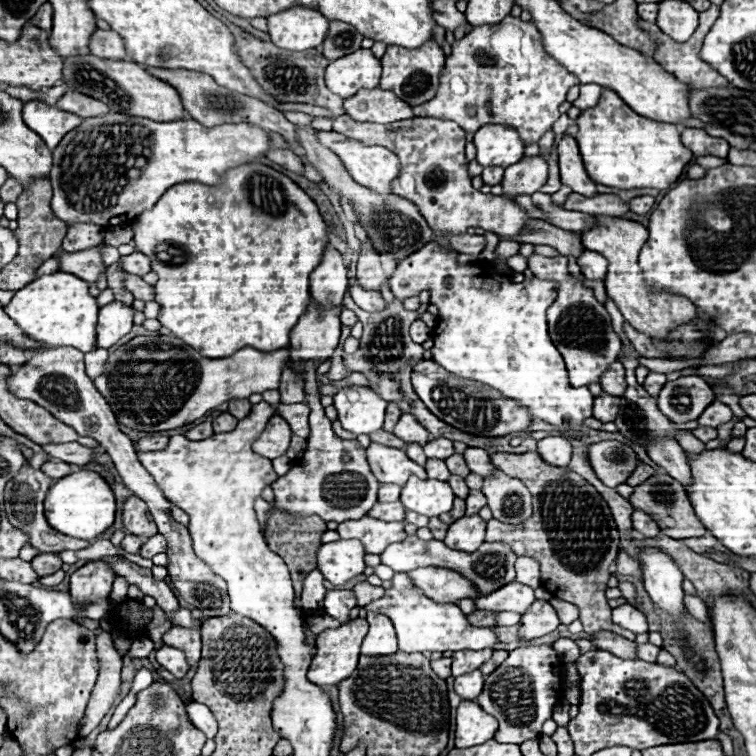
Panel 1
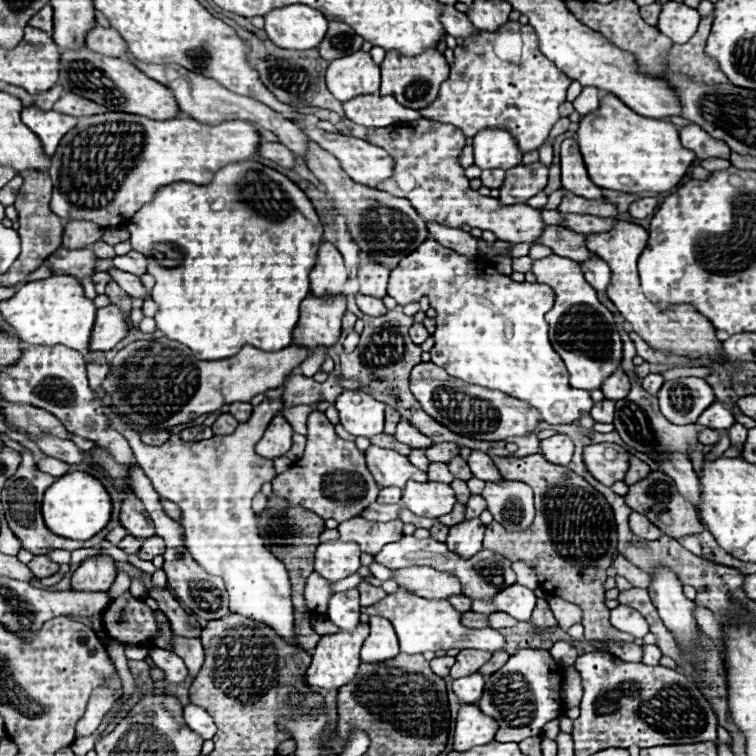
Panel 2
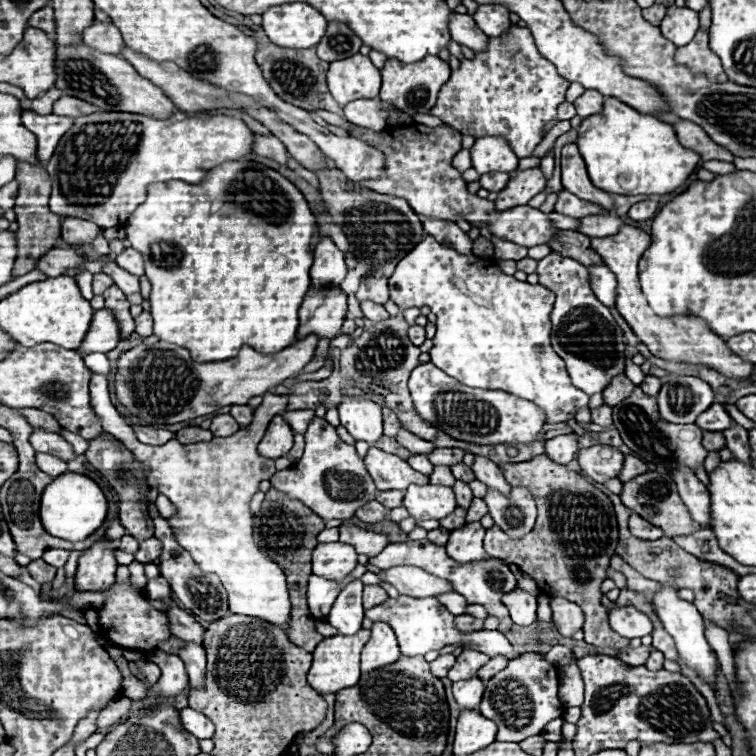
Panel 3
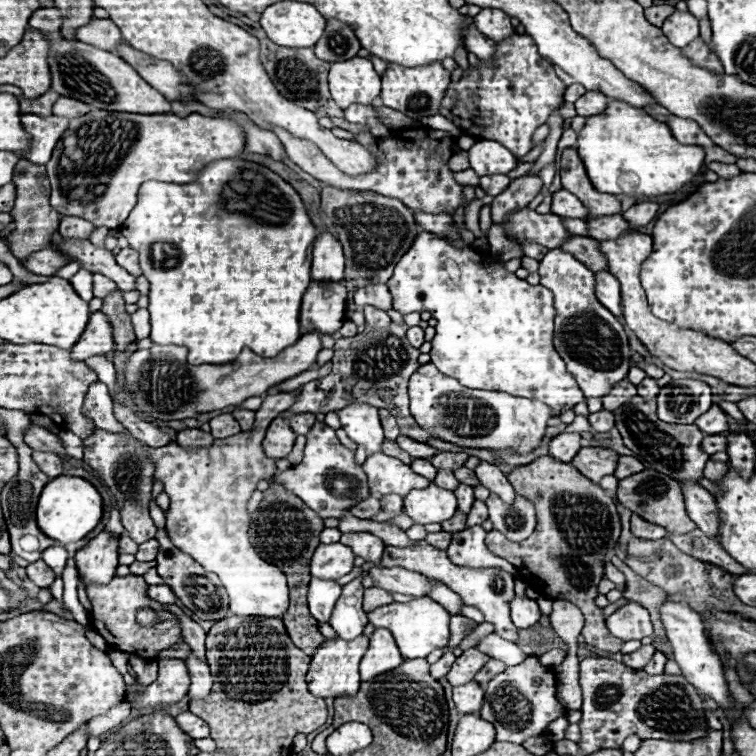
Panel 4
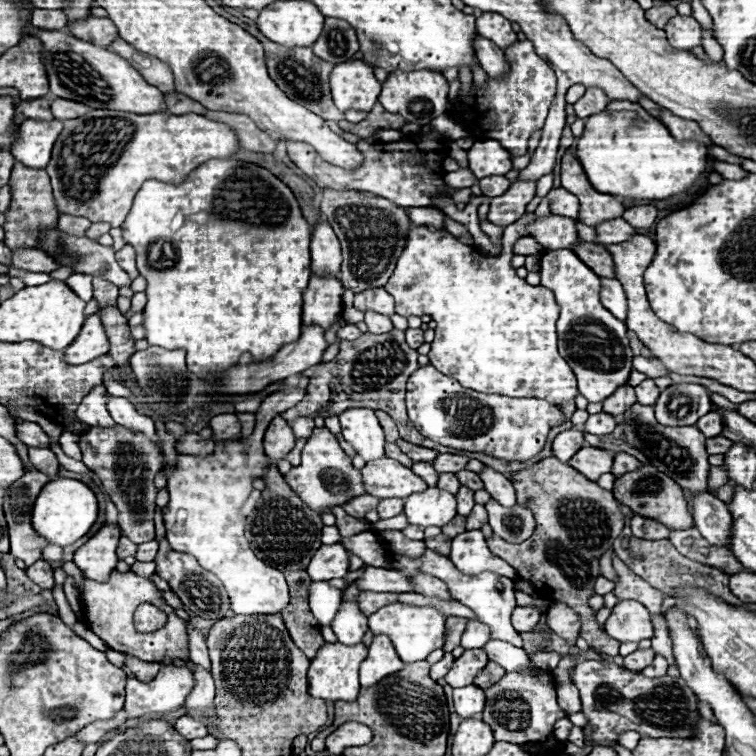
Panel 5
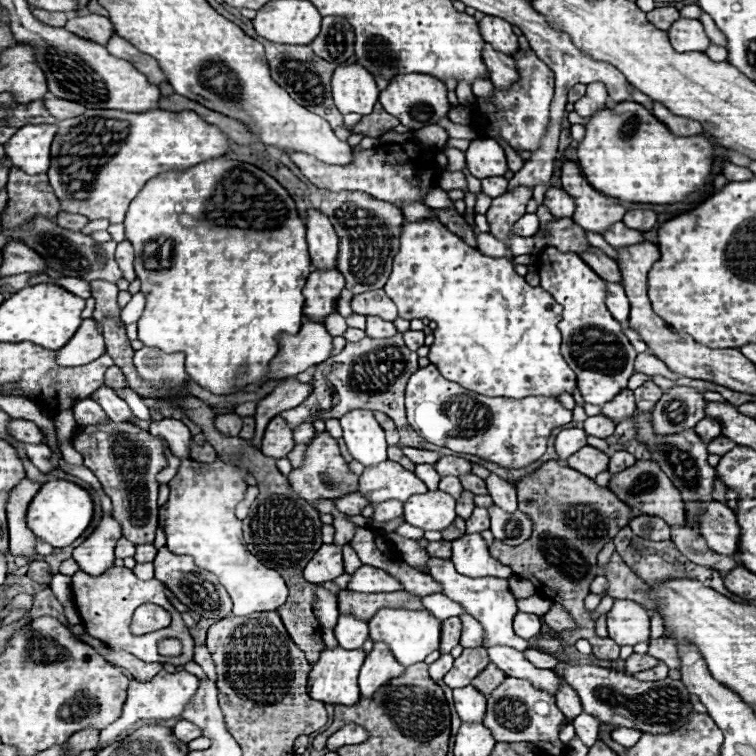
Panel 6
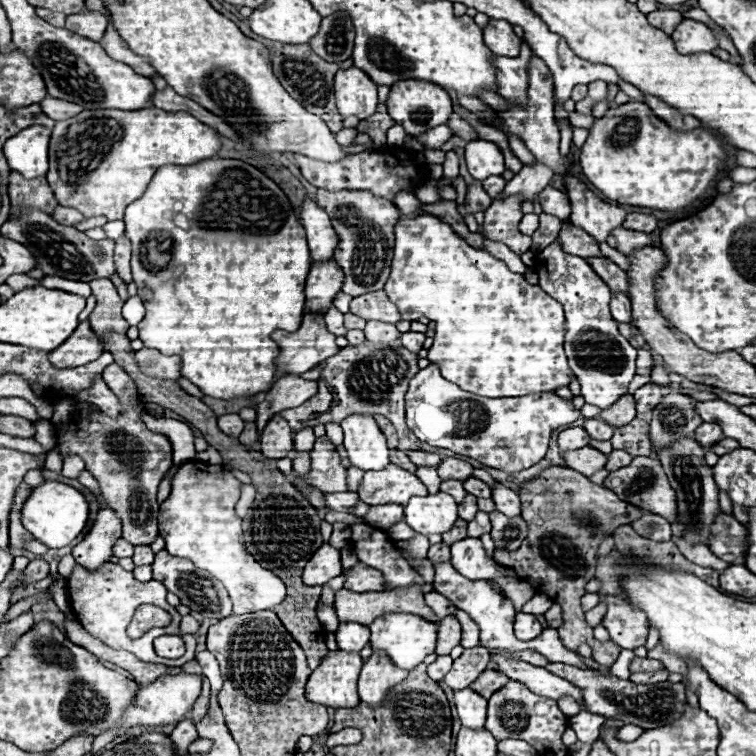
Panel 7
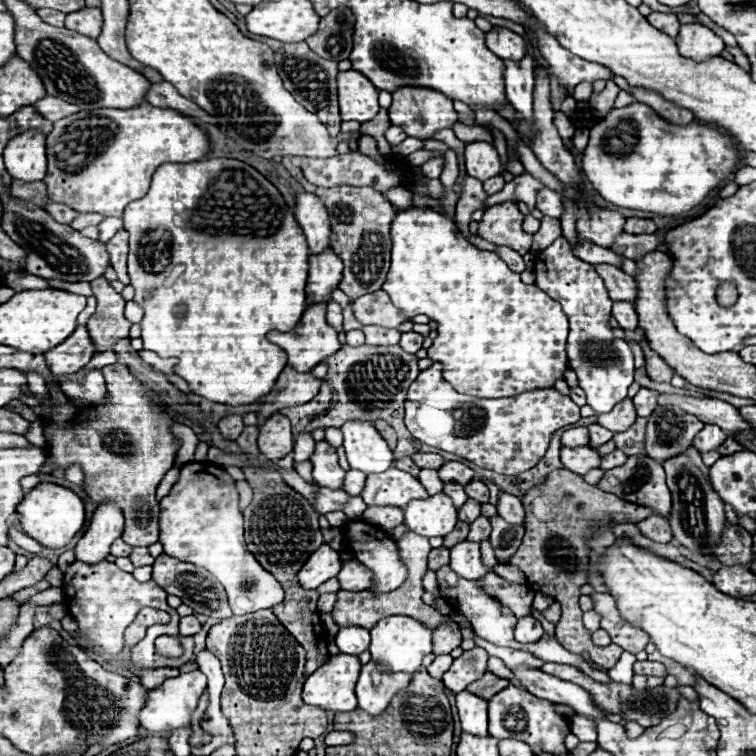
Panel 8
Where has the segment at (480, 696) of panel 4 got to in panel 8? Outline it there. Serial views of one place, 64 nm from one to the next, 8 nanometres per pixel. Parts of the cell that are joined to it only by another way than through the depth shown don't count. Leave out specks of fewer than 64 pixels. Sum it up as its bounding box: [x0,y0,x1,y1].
[456,690,488,736]

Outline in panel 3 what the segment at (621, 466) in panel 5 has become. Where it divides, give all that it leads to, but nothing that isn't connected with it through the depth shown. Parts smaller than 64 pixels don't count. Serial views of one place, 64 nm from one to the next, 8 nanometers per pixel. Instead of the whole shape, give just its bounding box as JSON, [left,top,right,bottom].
[620,456,648,482]

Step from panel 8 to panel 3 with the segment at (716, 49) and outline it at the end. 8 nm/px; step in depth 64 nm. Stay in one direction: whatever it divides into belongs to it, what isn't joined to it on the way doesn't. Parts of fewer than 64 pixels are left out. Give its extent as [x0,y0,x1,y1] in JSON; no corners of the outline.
[660,4,698,46]

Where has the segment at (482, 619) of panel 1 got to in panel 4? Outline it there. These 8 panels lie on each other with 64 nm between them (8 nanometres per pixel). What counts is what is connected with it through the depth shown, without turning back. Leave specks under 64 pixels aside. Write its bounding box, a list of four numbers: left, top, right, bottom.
[448,616,478,648]

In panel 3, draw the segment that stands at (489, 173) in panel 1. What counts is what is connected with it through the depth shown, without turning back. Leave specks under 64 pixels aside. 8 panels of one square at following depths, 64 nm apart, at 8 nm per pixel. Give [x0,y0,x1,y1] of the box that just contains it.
[480,172,508,192]

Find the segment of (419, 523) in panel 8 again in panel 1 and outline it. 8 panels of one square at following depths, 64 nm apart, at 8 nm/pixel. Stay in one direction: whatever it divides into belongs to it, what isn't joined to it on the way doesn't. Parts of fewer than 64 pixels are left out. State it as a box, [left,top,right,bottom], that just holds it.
[400,476,454,518]

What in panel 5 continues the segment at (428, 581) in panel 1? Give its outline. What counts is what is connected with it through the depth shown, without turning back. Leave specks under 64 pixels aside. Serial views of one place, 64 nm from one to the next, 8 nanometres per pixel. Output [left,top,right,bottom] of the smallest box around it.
[358,568,414,592]

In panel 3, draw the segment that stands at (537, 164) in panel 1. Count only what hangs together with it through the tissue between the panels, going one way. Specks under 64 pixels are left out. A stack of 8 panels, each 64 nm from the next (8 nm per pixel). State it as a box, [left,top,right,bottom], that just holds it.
[496,168,546,210]

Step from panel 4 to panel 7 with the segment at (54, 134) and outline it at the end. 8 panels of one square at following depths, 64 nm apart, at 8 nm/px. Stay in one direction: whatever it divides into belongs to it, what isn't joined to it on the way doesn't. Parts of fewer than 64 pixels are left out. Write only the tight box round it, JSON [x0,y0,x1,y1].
[4,128,50,178]

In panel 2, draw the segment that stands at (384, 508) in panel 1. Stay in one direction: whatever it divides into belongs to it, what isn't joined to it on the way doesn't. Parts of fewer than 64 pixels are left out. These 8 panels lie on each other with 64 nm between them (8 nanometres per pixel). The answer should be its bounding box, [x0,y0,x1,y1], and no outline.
[362,504,400,522]

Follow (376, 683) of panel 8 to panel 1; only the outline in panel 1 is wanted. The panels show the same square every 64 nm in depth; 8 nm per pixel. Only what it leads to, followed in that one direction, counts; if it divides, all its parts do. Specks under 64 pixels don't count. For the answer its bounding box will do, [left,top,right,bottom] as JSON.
[362,612,396,656]

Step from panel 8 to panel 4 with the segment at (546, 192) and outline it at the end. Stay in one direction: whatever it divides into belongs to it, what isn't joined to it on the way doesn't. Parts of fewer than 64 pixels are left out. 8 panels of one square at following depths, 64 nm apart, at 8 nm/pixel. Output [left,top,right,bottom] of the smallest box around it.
[552,188,588,218]

